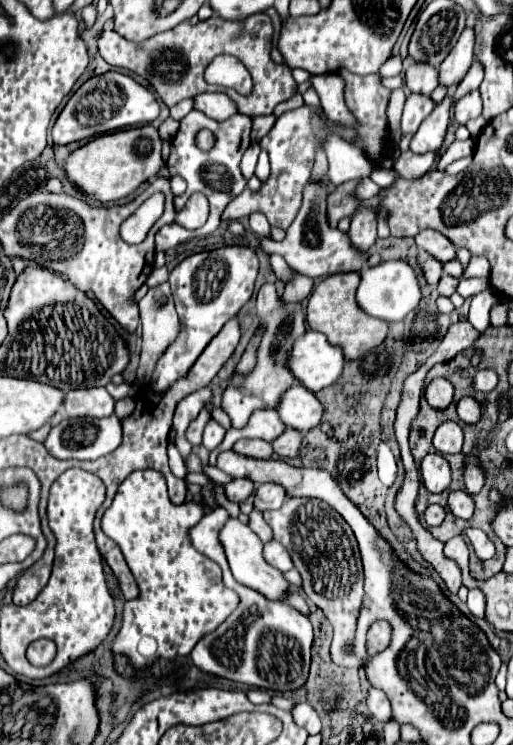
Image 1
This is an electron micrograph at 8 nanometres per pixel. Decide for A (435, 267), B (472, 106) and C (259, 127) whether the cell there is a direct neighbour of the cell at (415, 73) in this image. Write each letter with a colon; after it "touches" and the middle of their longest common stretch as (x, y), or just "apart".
A: apart
B: apart
C: apart

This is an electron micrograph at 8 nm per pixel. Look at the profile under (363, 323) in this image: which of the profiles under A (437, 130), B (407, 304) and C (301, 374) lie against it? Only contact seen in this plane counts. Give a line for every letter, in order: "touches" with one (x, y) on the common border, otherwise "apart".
A: apart
B: touches (361, 308)
C: touches (329, 342)

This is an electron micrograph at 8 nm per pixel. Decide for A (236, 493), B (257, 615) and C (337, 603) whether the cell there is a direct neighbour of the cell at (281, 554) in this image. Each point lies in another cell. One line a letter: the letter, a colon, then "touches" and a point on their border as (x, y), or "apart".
A: apart
B: apart
C: touches (286, 549)

